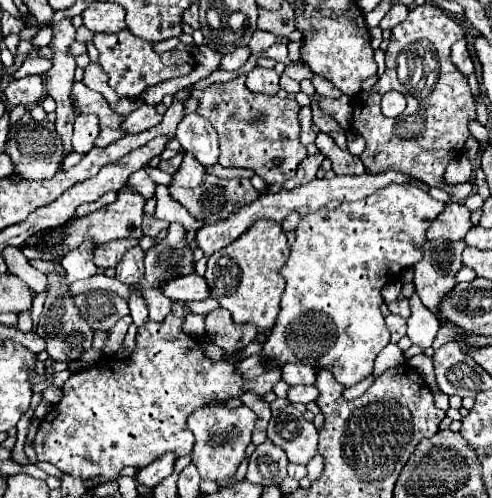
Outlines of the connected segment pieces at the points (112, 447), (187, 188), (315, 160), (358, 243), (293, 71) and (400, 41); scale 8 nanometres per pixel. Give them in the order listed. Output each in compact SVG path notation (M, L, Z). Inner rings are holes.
M174 303L174 305L172 305L172 311L166 315L164 321L160 321L160 323L156 323L156 321L146 321L146 323L138 329L136 349L134 349L128 357L120 359L120 357L116 357L116 355L110 355L110 357L104 357L100 363L96 363L96 365L88 367L88 369L74 371L74 373L70 375L70 379L64 383L64 387L62 387L62 393L64 393L62 401L56 403L56 405L52 407L52 411L40 421L38 433L36 433L36 437L32 439L32 447L34 447L36 455L38 455L38 461L48 461L48 463L52 463L54 467L58 467L62 473L72 475L72 477L80 477L80 479L92 479L92 477L112 479L112 477L116 477L126 465L146 467L148 463L152 463L152 459L158 459L158 457L162 457L162 455L168 453L168 451L172 451L172 453L176 453L176 455L188 455L188 453L192 453L194 435L192 435L192 433L188 431L188 427L186 427L188 415L192 415L192 411L196 411L196 409L200 409L200 407L206 407L206 405L212 405L212 403L216 403L216 401L226 403L226 401L230 401L230 399L234 399L234 397L240 397L240 395L246 391L246 387L244 387L242 375L236 371L236 363L230 363L230 361L228 361L230 357L240 357L240 355L244 353L244 349L232 351L232 353L230 353L230 351L224 351L224 357L222 357L220 361L210 359L210 357L204 353L204 349L200 347L200 343L182 331L182 323L184 323L186 315L188 315L188 313L186 313L186 309L184 309L184 303Z
M184 155L184 161L178 169L178 173L174 175L174 183L170 187L170 195L180 201L188 213L204 223L216 223L226 219L228 215L232 215L234 211L238 211L240 207L252 203L254 199L260 197L260 193L252 187L250 179L224 179L220 181L214 189L206 189L206 167L202 163L196 163L194 155Z
M308 155L308 157L300 163L294 179L290 179L290 181L284 183L284 189L294 189L294 187L298 187L298 185L310 183L310 181L316 177L316 171L318 171L320 165L322 165L322 159L324 159L324 155Z
M392 183L372 193L368 199L342 203L332 211L322 207L320 211L300 217L294 231L296 241L292 243L292 253L280 271L286 279L282 307L262 351L272 355L278 365L300 361L314 369L328 367L344 387L352 387L366 379L374 369L376 355L390 343L390 333L380 313L380 305L384 303L380 291L420 259L426 229L442 209L444 203L432 199L420 187Z
M300 63L300 65L288 65L284 73L286 73L290 79L294 79L294 81L302 81L302 79L312 79L312 77L314 77L314 73L312 73L308 67L304 67L302 63Z
M430 3L414 7L408 13L406 21L392 29L392 37L386 49L386 71L372 87L372 91L360 91L352 99L352 127L366 139L366 151L360 155L366 173L396 169L420 179L430 187L448 191L452 201L462 203L470 195L472 183L442 183L442 175L448 163L462 153L462 147L470 137L468 123L476 119L474 99L466 75L462 75L450 61L450 45L454 45L462 37L464 29L454 23L454 19L440 7ZM396 61L408 61L406 83L398 81ZM386 91L400 91L408 101L406 111L396 119L388 119L380 111L380 99Z

